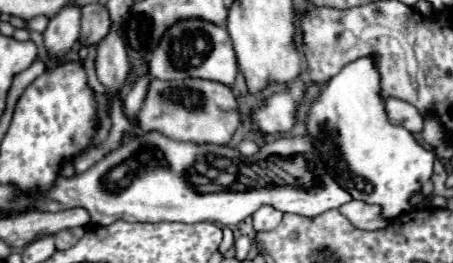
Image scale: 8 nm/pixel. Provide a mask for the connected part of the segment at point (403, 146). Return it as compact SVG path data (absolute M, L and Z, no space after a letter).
M374 55L348 63L340 75L334 75L320 89L306 115L306 135L320 147L332 179L354 199L378 203L388 219L406 213L410 195L432 177L434 153L426 151L408 129L392 125L386 115L386 99L380 91Z

